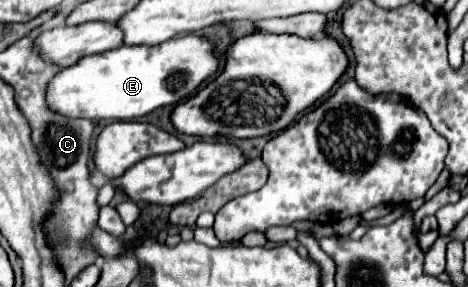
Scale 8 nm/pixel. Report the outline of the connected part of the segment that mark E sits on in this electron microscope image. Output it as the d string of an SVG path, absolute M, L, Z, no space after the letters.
M185 35L185 37L169 39L167 43L161 43L159 47L117 47L99 55L89 55L71 67L63 67L47 83L45 101L49 109L71 119L79 119L79 117L91 119L91 121L137 119L159 107L177 105L179 101L185 101L201 85L201 81L213 75L219 67L219 59L211 53L211 49L213 45L207 39Z

